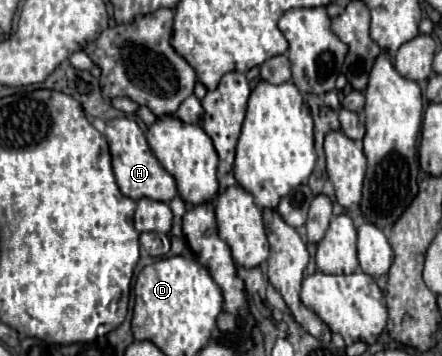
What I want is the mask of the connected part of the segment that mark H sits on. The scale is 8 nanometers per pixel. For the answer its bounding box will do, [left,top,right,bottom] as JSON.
[104,118,178,202]

